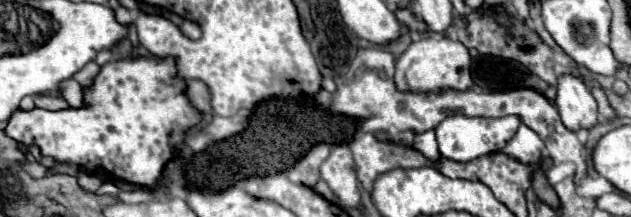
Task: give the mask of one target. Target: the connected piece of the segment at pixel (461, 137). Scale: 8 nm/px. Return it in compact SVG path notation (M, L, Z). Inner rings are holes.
M448 116L448 120L442 120L436 126L436 138L440 154L448 160L456 162L470 162L474 158L480 158L484 154L492 154L502 150L512 136L516 134L520 126L518 116L504 116L496 120L480 120L480 118L468 118L468 116Z

